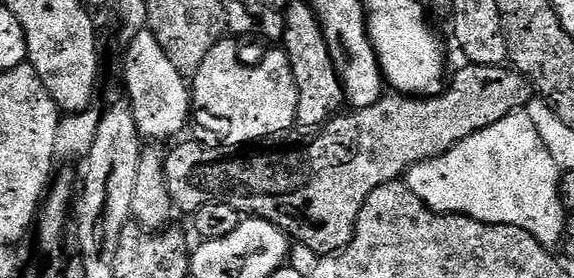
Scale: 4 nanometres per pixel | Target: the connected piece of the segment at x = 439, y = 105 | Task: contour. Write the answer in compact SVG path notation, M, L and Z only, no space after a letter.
M467 63L466 68L462 68L449 81L448 87L439 92L438 95L429 98L419 98L409 94L383 94L380 102L376 102L376 106L368 106L367 108L355 108L347 111L347 116L338 114L329 122L322 125L318 136L311 142L306 136L294 136L295 134L283 134L277 139L271 138L263 140L257 144L249 146L215 146L210 144L182 144L179 148L174 148L166 156L166 181L170 190L170 197L174 199L175 209L179 213L187 212L193 214L198 212L205 204L227 204L232 206L238 212L245 214L250 218L267 220L272 222L276 227L285 232L291 241L303 244L306 248L318 252L319 257L328 256L336 252L341 252L343 248L349 246L354 238L356 224L360 218L360 212L364 206L364 202L368 198L368 194L372 194L372 190L376 190L381 184L395 183L399 178L405 177L412 166L416 166L425 160L431 160L437 156L444 155L448 150L452 150L452 146L459 144L464 138L468 138L472 134L476 134L480 130L484 130L488 126L496 126L496 122L500 122L504 118L508 118L508 114L523 111L527 104L535 99L536 93L533 84L526 77L522 76L518 71L510 66L480 66L479 64Z

